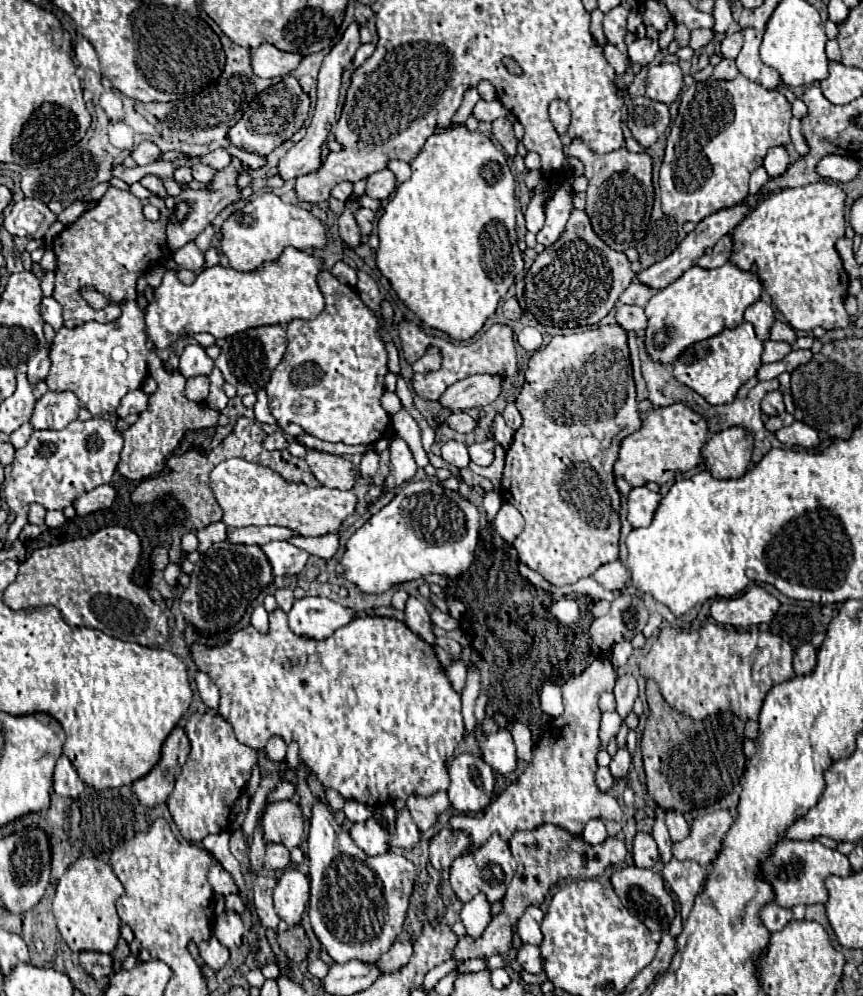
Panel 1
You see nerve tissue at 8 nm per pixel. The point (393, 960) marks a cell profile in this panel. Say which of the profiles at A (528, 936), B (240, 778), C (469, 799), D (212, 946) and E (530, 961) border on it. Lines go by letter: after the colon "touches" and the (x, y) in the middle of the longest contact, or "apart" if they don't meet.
A: apart
B: apart
C: apart
D: apart
E: apart

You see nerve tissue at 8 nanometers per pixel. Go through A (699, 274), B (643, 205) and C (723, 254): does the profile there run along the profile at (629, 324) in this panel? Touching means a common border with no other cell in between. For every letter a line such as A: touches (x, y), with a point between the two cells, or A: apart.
A: touches (647, 318)
B: apart
C: apart

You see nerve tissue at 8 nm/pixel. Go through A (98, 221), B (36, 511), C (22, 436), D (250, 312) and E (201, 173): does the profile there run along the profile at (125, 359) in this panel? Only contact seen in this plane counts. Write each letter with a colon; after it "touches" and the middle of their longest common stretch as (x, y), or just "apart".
A: touches (101, 322)
B: apart
C: apart
D: touches (146, 325)
E: apart

